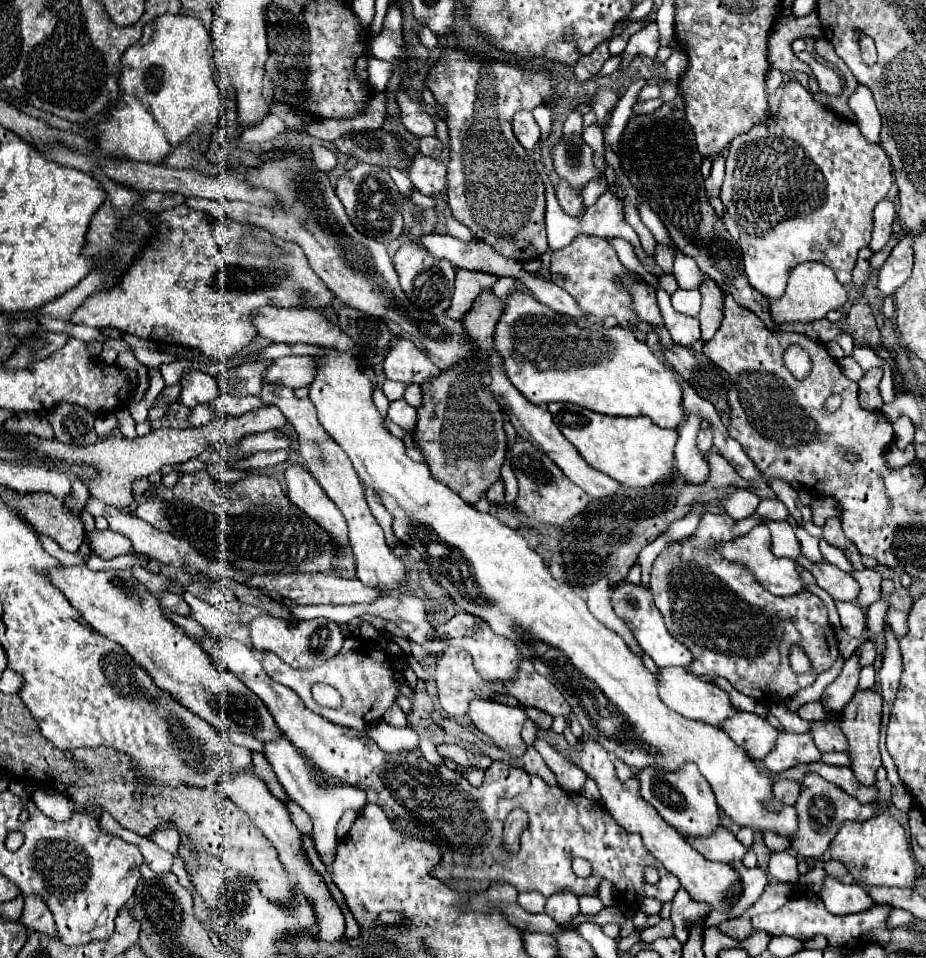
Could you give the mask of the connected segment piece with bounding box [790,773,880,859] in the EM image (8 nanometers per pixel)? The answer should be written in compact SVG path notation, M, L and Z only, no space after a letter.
M818 773L806 775L804 781L802 781L802 793L796 801L796 811L798 811L800 825L798 825L798 833L790 839L794 853L804 855L804 857L820 859L844 821L848 821L848 819L850 821L866 821L875 814L879 805L879 803L878 805L877 803L862 805L854 797L850 797L846 791L842 791L838 785L822 779Z

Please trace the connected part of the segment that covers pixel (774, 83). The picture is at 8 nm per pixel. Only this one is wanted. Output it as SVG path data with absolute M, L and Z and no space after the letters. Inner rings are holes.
M770 69L768 75L766 75L766 87L768 87L768 91L778 89L778 87L782 85L782 77L784 77L782 71L778 71L778 69Z

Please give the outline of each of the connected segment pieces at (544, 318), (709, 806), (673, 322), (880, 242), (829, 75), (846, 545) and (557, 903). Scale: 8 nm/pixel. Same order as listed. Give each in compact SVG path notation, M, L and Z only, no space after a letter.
M516 291L514 295L506 297L506 309L494 333L494 347L504 359L504 371L512 385L534 405L560 401L582 405L604 415L646 415L660 427L678 427L684 419L682 391L674 369L656 357L646 347L646 343L638 341L632 331L624 331L620 327L604 329L600 321L594 321L590 317L572 319L558 315L550 307L536 301L532 295Z
M692 763L686 765L684 769L676 771L676 773L644 767L642 771L636 771L634 775L640 779L642 797L660 813L660 817L670 827L674 827L682 835L686 835L686 837L706 837L706 835L712 835L716 829L722 827L720 813L718 813L718 803L714 799L714 791L706 783L706 779L700 775L698 767L694 767Z
M658 291L658 305L664 317L664 325L670 331L674 343L678 345L692 345L700 339L700 323L696 317L690 315L680 315L678 311L674 311L674 307L670 305L670 295L666 291Z
M884 199L876 205L876 209L874 209L874 231L872 231L872 241L870 241L870 249L874 253L882 251L888 245L888 241L892 237L894 215L896 215L896 211L894 211L892 201Z
M802 51L802 53L798 53L796 55L800 61L804 61L804 63L808 63L810 65L810 69L812 69L812 73L814 73L814 77L816 77L816 81L818 81L818 85L820 85L820 91L824 91L824 93L840 93L840 79L838 79L838 75L830 69L830 67L824 67L822 63L818 63L808 51Z
M832 517L832 519L826 521L826 525L824 525L824 539L826 539L830 545L842 549L842 551L846 553L846 557L854 563L854 569L860 571L860 569L864 567L864 565L862 565L862 559L860 559L860 551L854 547L854 543L850 543L850 539L846 539L838 517Z
M558 893L546 901L546 915L550 915L558 925L570 923L580 915L578 897L572 893Z

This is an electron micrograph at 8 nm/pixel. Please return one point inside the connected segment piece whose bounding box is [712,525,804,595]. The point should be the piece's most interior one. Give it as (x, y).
(779, 576)

